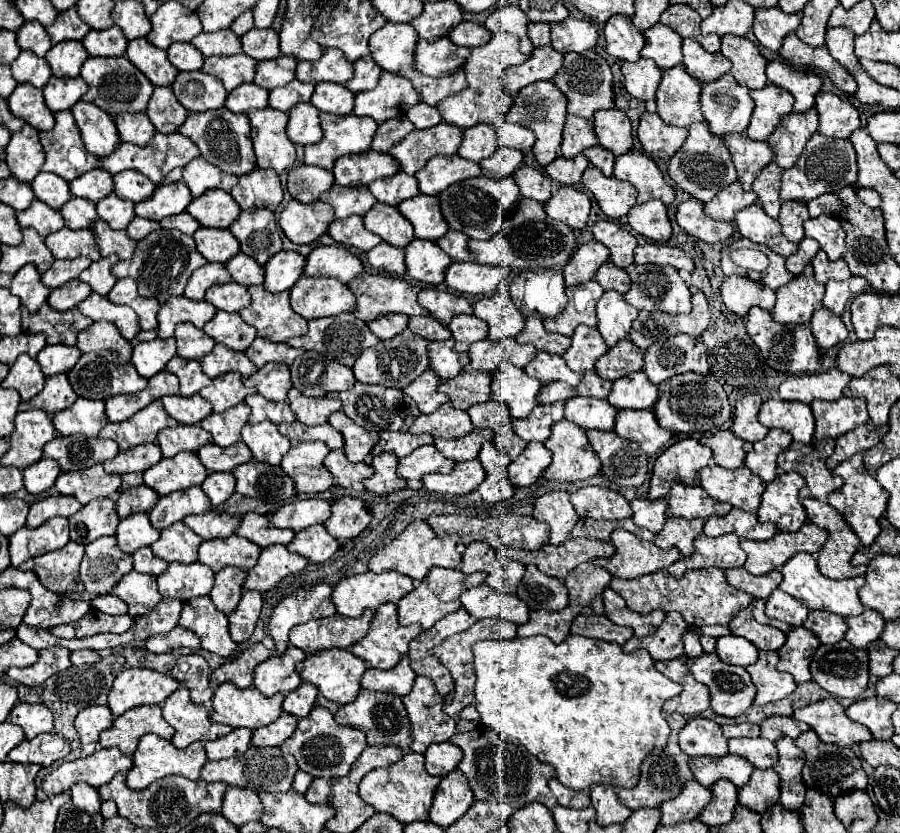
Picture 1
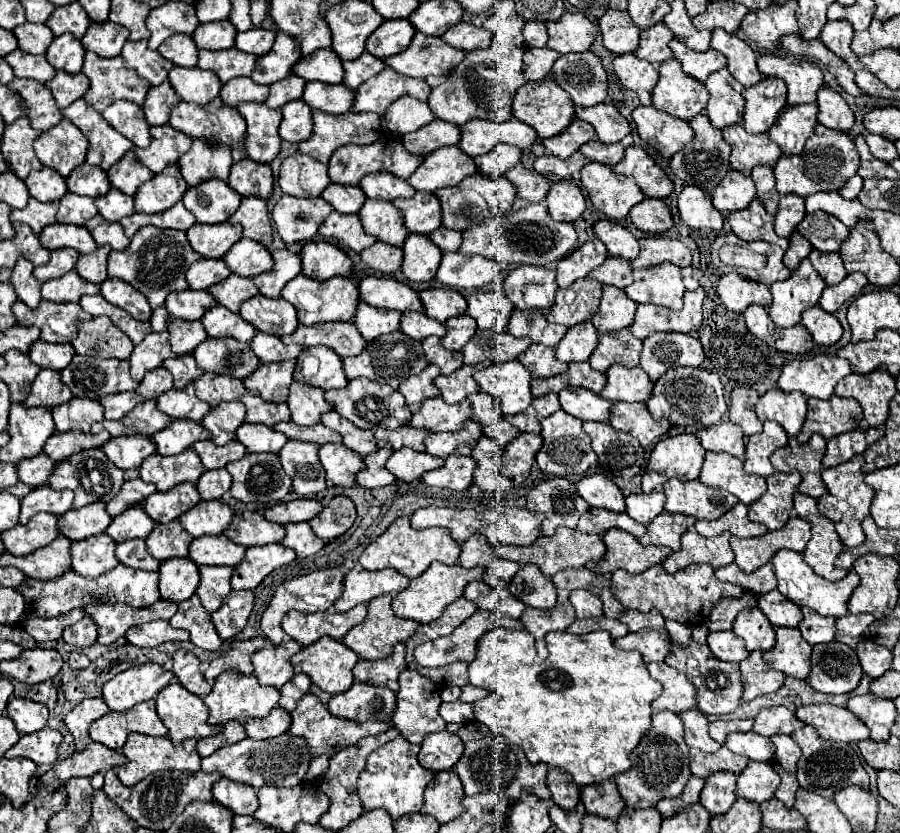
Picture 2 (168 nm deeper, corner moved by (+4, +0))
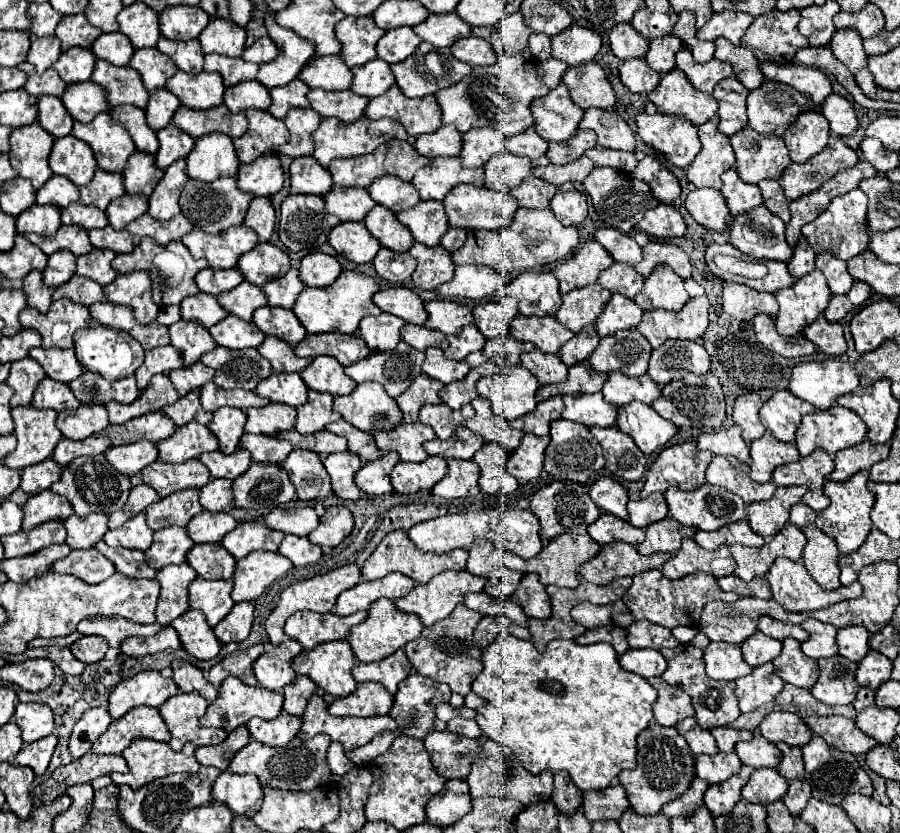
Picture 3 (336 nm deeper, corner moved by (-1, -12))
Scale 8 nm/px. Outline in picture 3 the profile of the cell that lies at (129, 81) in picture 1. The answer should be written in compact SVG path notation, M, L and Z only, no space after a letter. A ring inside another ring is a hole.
M97 60L93 76L93 82L101 84L109 92L109 104L123 106L123 104L133 104L137 108L145 108L149 100L149 92L143 86L143 80L137 70L131 66L113 66L105 60Z

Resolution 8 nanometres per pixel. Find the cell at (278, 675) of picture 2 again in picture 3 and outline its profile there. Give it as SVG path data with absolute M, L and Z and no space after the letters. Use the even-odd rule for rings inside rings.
M285 638L279 646L271 648L269 652L261 654L253 662L253 672L259 680L259 686L267 690L281 692L293 678L295 672L291 668L291 660L301 652L301 644L297 640Z

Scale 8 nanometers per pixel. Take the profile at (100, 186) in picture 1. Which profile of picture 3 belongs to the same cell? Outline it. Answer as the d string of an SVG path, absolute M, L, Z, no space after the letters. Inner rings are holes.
M97 168L93 180L87 186L81 186L79 192L81 192L81 204L93 204L105 210L111 200L125 194L123 176Z

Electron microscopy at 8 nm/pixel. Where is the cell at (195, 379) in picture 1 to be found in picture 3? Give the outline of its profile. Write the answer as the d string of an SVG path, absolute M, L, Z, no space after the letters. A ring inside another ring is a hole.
M195 362L193 366L189 368L179 368L179 370L173 370L169 374L173 386L177 388L177 392L181 396L185 396L187 392L195 390L195 388L201 388L203 384L207 384L211 378L213 378L213 368L201 364L201 362Z

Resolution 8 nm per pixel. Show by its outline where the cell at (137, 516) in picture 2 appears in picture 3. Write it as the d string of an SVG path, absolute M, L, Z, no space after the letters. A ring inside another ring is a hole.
M137 514L117 530L107 530L103 536L107 546L123 546L135 550L147 550L153 540L153 532L145 522L145 514Z

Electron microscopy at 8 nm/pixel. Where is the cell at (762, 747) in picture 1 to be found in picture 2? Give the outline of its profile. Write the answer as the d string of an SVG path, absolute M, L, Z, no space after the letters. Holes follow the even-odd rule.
M756 732L728 734L724 746L730 748L732 752L736 752L740 756L746 756L750 760L756 760L756 762L768 762L774 756L772 740L764 738L764 736L756 734Z

